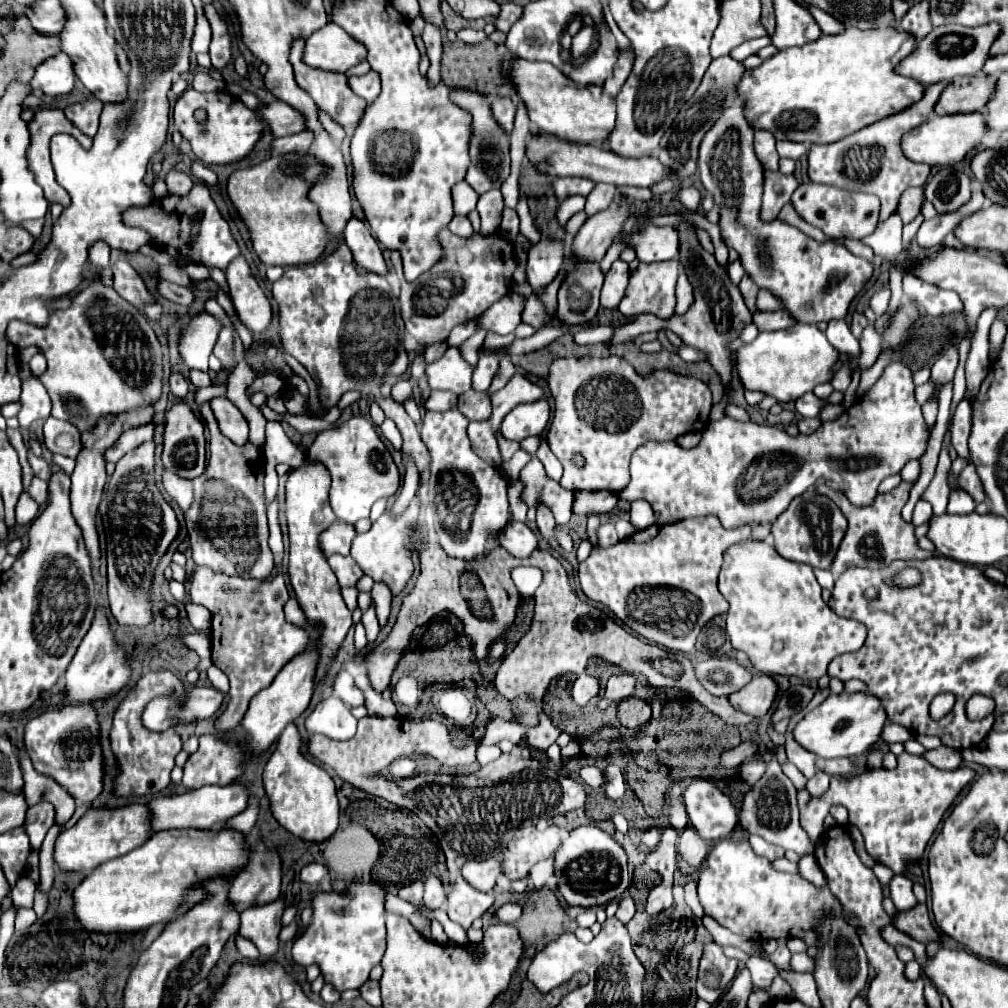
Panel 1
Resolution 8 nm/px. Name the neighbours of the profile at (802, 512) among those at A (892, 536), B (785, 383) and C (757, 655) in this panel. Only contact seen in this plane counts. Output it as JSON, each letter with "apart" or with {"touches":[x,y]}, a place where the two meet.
{"A":{"touches":[844,517]},"B":"apart","C":{"touches":[789,559]}}

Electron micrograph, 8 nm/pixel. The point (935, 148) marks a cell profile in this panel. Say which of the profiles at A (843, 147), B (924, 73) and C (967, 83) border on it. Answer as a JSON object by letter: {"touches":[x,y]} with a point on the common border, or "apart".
{"A":{"touches":[902,150]},"B":"apart","C":{"touches":[957,113]}}

